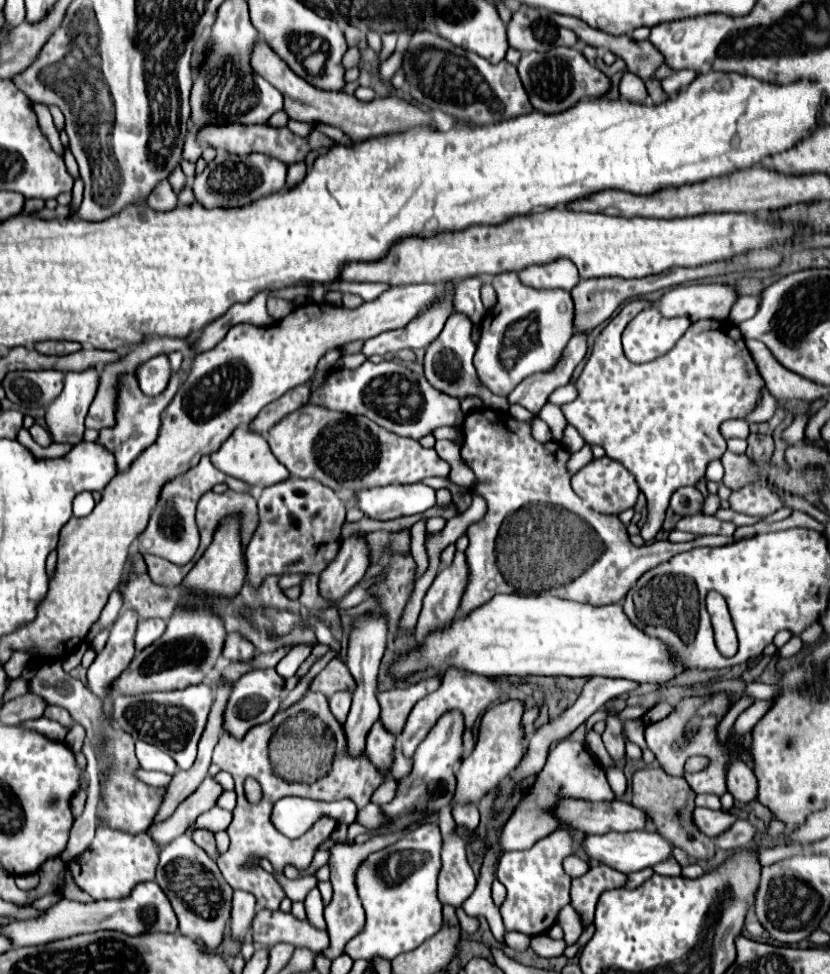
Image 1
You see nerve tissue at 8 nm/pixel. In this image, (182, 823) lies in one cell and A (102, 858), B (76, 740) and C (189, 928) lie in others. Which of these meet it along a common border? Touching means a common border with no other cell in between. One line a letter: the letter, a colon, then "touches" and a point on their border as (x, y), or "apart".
A: touches (152, 840)
B: apart
C: touches (175, 839)

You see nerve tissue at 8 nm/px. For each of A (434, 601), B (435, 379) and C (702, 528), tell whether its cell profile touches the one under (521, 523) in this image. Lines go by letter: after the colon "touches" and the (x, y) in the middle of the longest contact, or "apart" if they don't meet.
A: touches (467, 581)
B: touches (496, 409)
C: touches (716, 534)

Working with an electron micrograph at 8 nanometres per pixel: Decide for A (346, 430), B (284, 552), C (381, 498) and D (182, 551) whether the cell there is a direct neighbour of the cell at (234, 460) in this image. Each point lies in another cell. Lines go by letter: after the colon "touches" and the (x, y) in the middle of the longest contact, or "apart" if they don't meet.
A: touches (275, 456)
B: touches (274, 483)
C: apart
D: touches (231, 476)

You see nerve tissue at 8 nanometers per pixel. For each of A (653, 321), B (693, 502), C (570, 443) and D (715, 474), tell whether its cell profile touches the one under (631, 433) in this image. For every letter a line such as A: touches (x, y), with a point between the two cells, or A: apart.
A: touches (652, 359)
B: touches (678, 489)
C: touches (577, 432)
D: touches (708, 465)

